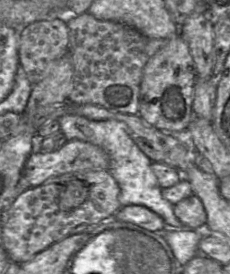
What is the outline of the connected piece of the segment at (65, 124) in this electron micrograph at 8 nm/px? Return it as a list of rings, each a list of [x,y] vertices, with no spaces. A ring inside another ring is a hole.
[[[76,114],[63,115],[58,118],[58,121],[60,131],[65,135],[67,141],[78,139],[89,142],[101,147],[108,154],[109,168],[107,171],[119,186],[119,201],[122,207],[129,205],[144,206],[161,216],[167,228],[189,229],[175,216],[174,205],[163,197],[162,188],[151,168],[152,161],[133,141],[125,123],[114,119],[90,120]]]

